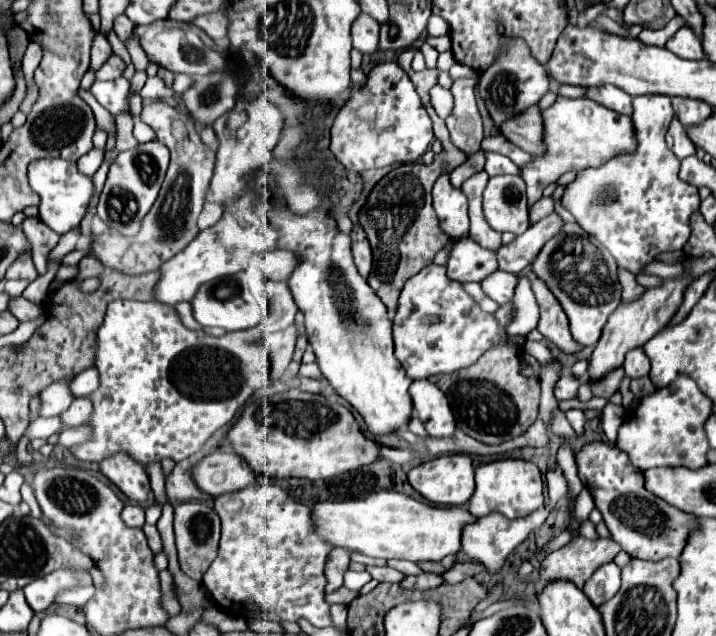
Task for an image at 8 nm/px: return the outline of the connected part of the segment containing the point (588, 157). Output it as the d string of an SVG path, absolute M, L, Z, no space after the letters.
M558 97L558 101L542 115L546 123L548 153L534 157L532 163L522 169L522 179L528 185L528 207L540 201L544 187L558 181L560 175L582 171L586 167L600 167L614 157L634 153L638 147L632 117L610 111L598 103L590 103L590 99Z

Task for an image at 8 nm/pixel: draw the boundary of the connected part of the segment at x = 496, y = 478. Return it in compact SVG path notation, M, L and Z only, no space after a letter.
M524 459L492 461L476 469L476 491L472 499L468 501L468 511L476 517L484 517L492 511L498 511L506 515L508 519L526 517L544 505L542 489L544 489L542 473L534 463L524 461Z

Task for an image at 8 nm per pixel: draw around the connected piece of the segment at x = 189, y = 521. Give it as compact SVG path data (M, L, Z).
M180 503L174 509L174 535L176 535L176 549L178 549L178 561L184 573L188 573L192 579L202 579L210 563L218 555L218 539L220 539L220 519L214 513L210 505L200 503Z

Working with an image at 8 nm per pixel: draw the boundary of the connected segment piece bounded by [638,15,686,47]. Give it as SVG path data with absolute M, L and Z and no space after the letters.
M676 15L664 29L660 29L660 31L648 31L648 29L644 29L644 31L638 35L638 39L642 39L646 45L658 45L658 47L664 47L664 43L668 41L668 37L672 37L674 31L680 29L682 25L686 25L686 21L680 19L680 15Z

